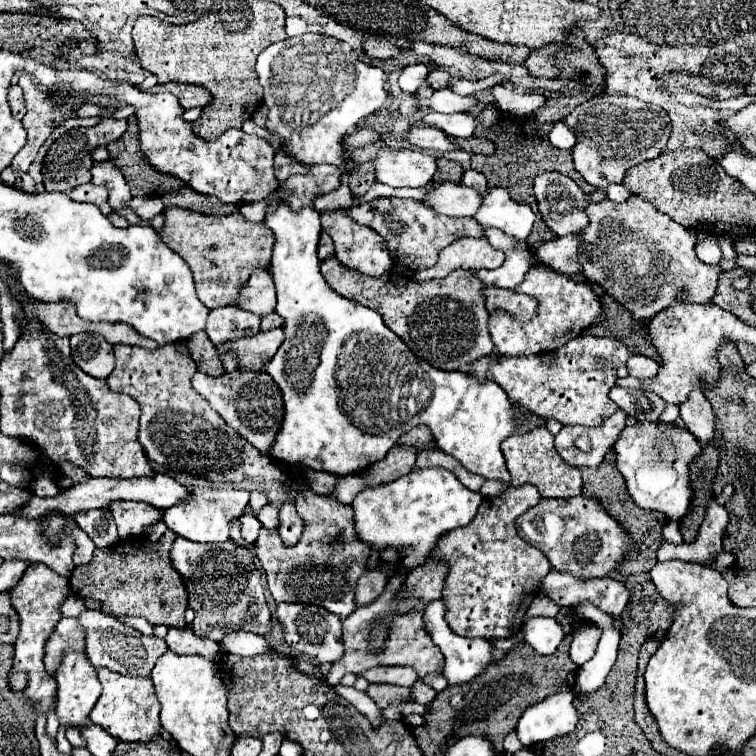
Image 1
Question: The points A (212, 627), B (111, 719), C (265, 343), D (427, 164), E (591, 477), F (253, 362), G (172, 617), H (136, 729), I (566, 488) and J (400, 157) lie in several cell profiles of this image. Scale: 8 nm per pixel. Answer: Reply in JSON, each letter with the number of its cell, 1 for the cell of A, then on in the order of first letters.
{"A":1,"B":2,"C":3,"D":4,"E":5,"F":3,"G":6,"H":2,"I":7,"J":4}

